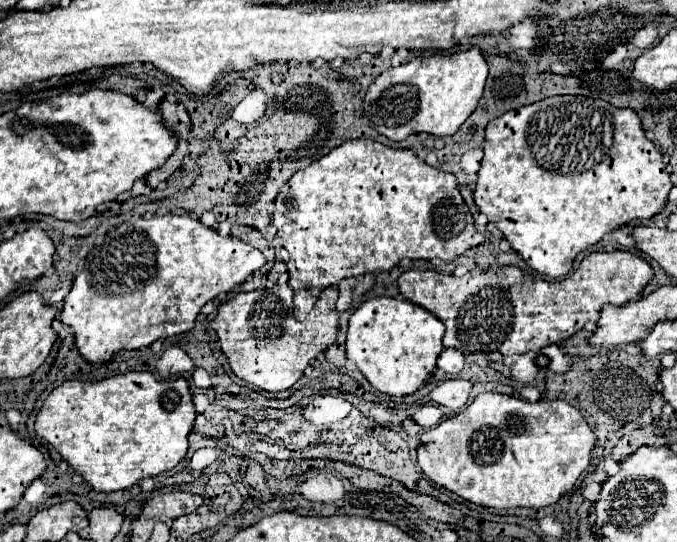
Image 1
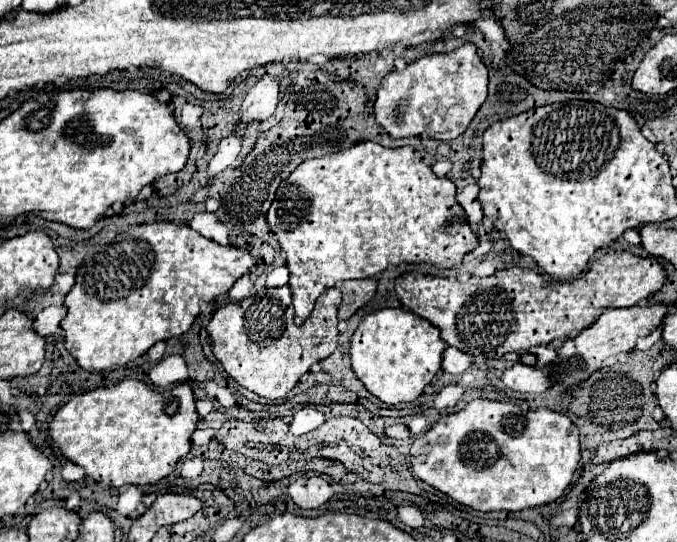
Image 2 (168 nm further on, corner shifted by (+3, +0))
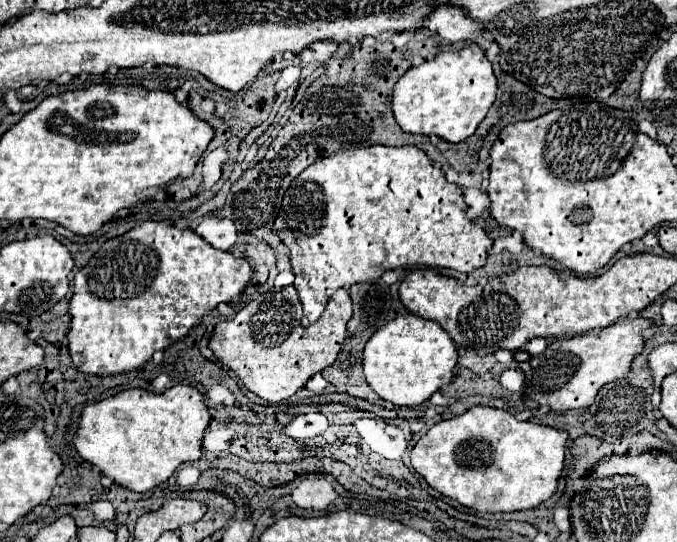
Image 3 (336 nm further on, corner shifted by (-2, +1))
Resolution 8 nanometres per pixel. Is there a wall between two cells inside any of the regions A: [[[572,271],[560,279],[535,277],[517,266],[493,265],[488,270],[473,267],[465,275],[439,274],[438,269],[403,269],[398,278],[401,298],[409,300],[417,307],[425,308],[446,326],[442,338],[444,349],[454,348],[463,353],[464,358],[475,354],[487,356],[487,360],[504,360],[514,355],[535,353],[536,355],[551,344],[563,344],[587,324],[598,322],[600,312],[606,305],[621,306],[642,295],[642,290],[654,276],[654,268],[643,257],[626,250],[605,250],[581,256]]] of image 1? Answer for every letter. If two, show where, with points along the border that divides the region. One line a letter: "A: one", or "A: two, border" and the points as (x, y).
A: one

